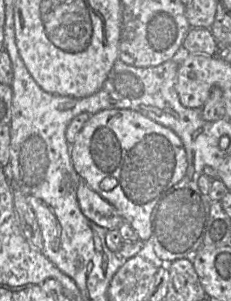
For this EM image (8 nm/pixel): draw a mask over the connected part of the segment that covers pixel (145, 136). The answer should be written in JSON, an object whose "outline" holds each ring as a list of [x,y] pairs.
{"outline":[[[107,109],[92,114],[71,143],[70,157],[80,179],[118,210],[141,241],[147,241],[152,234],[151,217],[160,209],[159,194],[174,187],[188,168],[186,151],[178,135],[131,109]]]}

